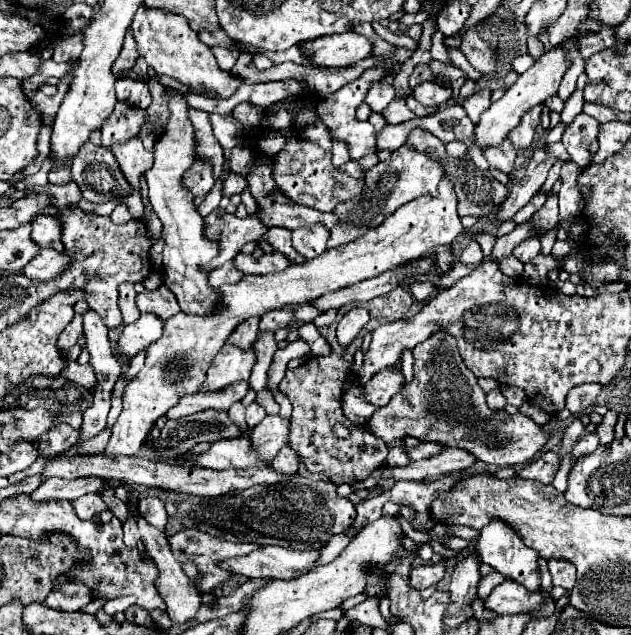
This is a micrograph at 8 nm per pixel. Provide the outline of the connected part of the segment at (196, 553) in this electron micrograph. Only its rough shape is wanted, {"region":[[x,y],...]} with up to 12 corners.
{"region":[[186,528],[170,536],[176,550],[200,566],[200,590],[226,584],[232,570],[224,560],[264,548],[254,542],[230,542]]}

